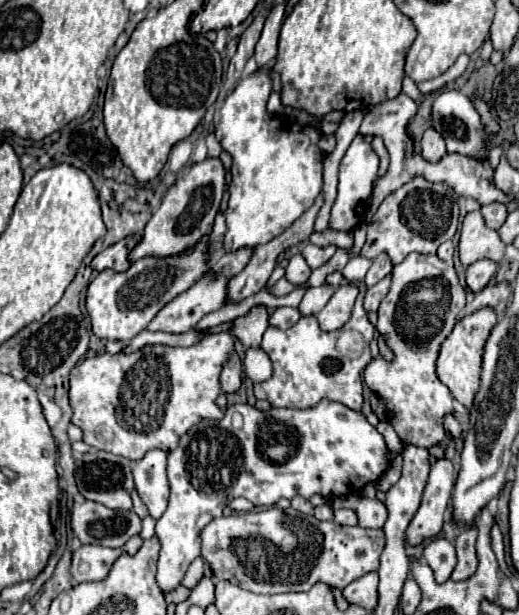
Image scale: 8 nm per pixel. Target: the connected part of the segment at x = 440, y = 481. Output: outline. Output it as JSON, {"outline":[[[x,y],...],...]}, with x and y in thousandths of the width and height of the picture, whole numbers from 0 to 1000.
{"outline":[[[852,743],[832,756],[809,828],[782,860],[786,886],[809,886],[813,880],[832,876],[848,867],[855,831],[867,818],[871,792],[875,792],[875,756],[867,746]]]}

